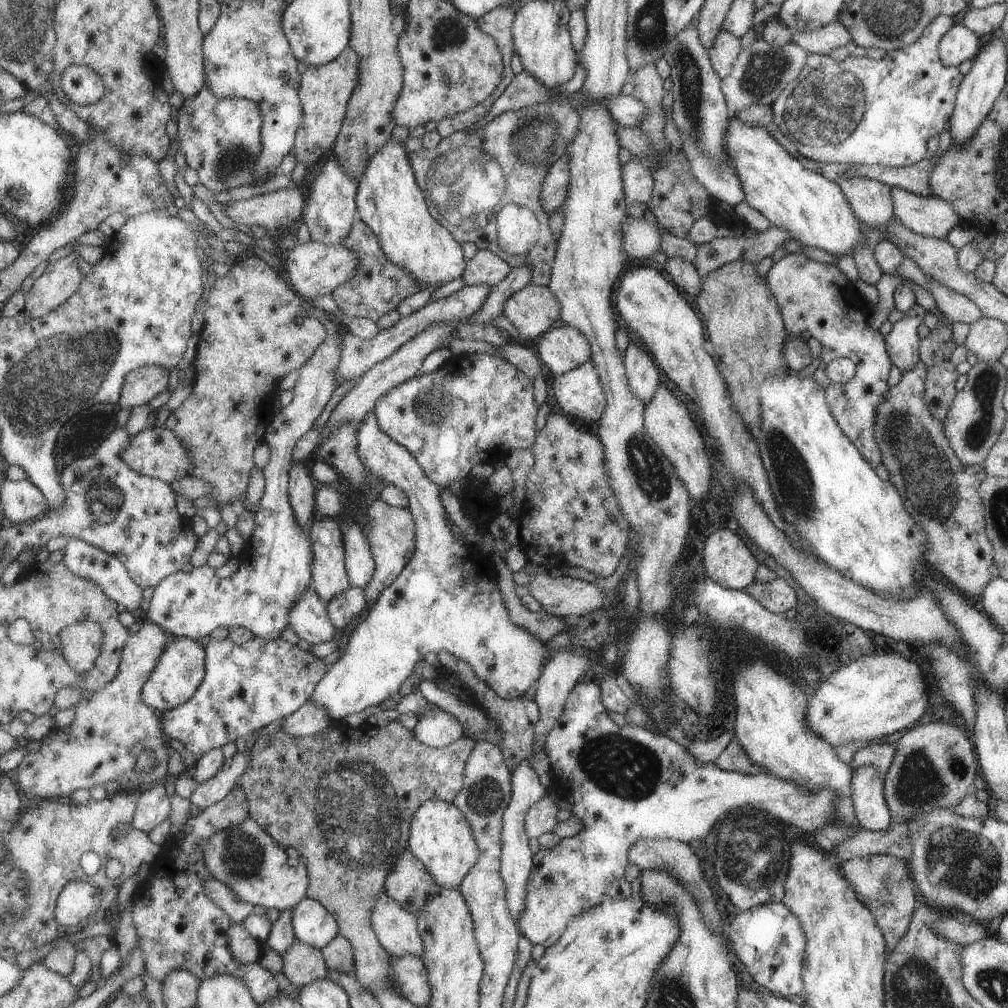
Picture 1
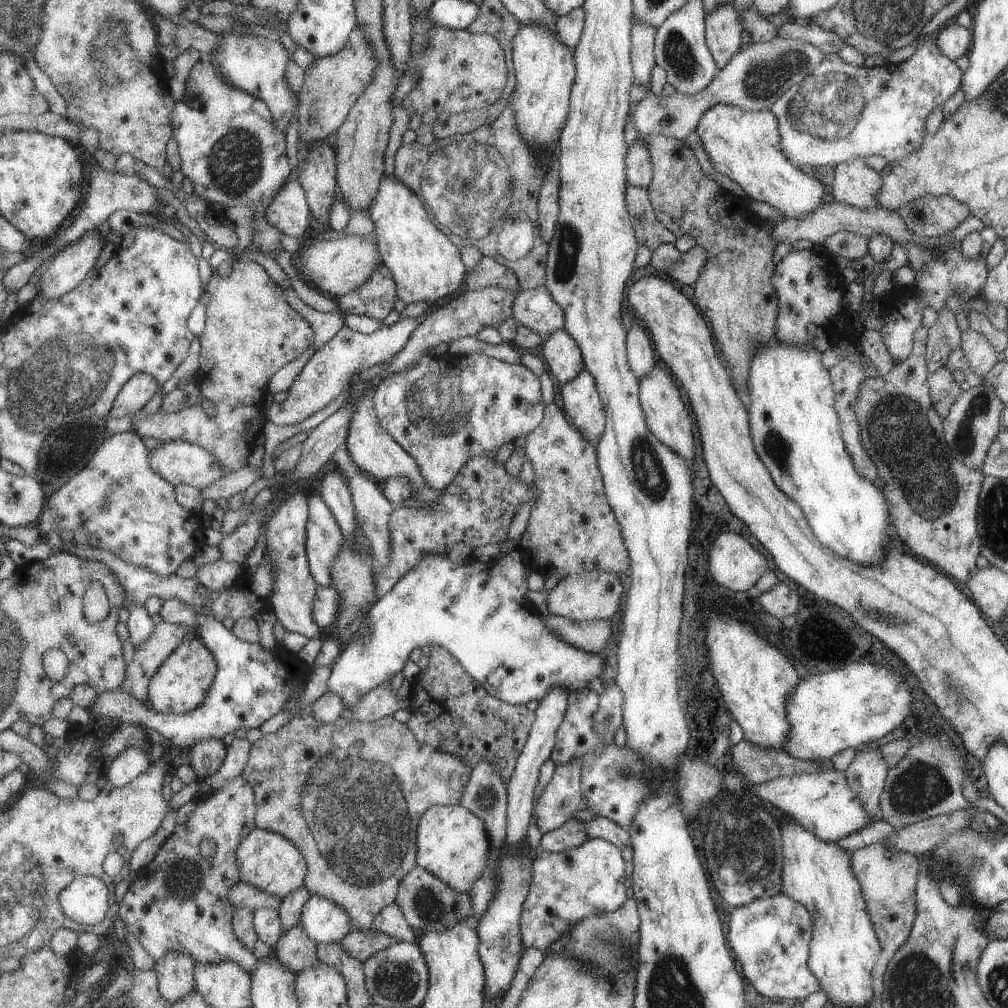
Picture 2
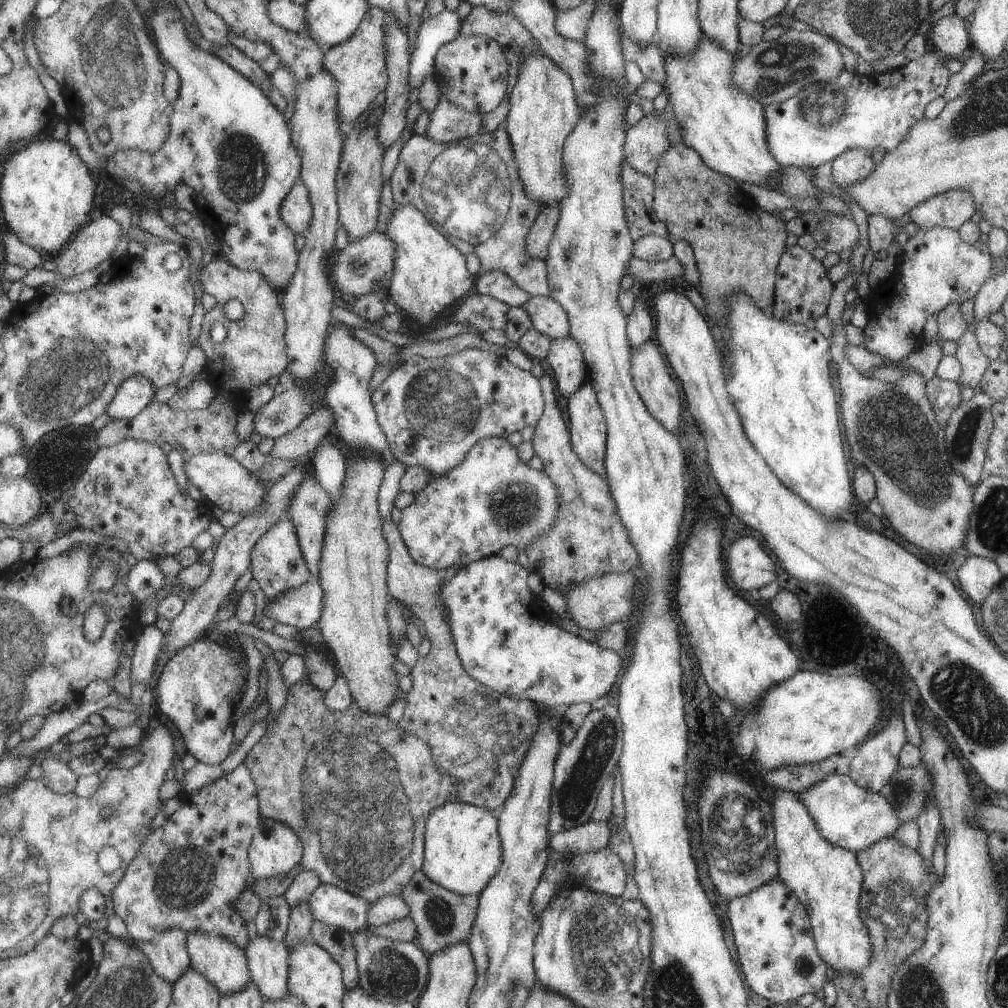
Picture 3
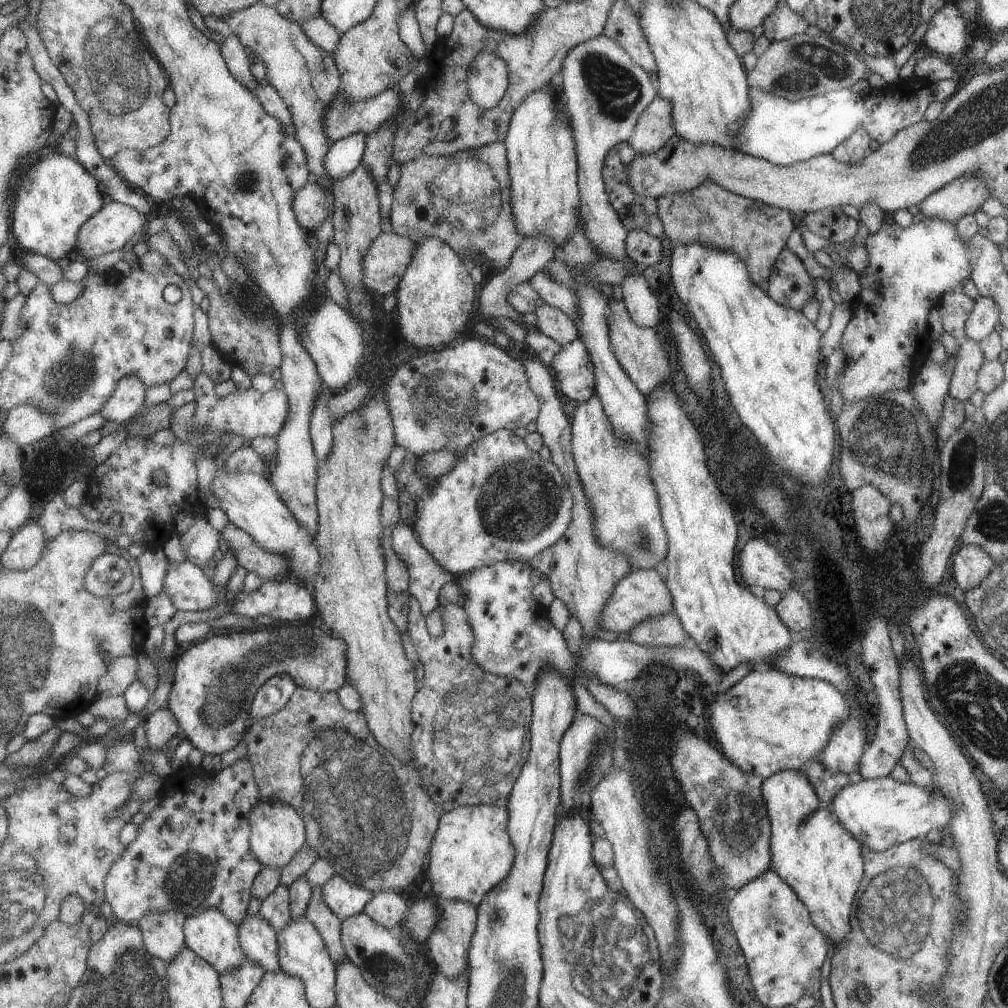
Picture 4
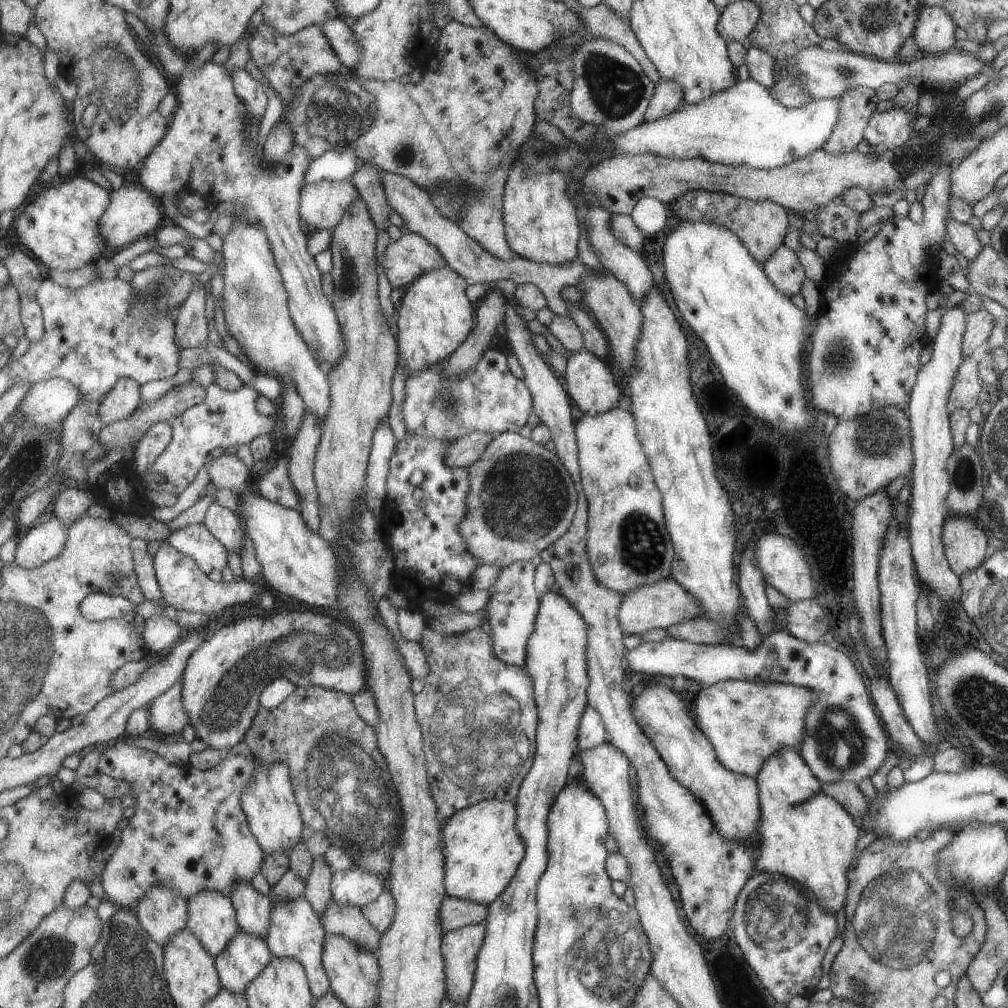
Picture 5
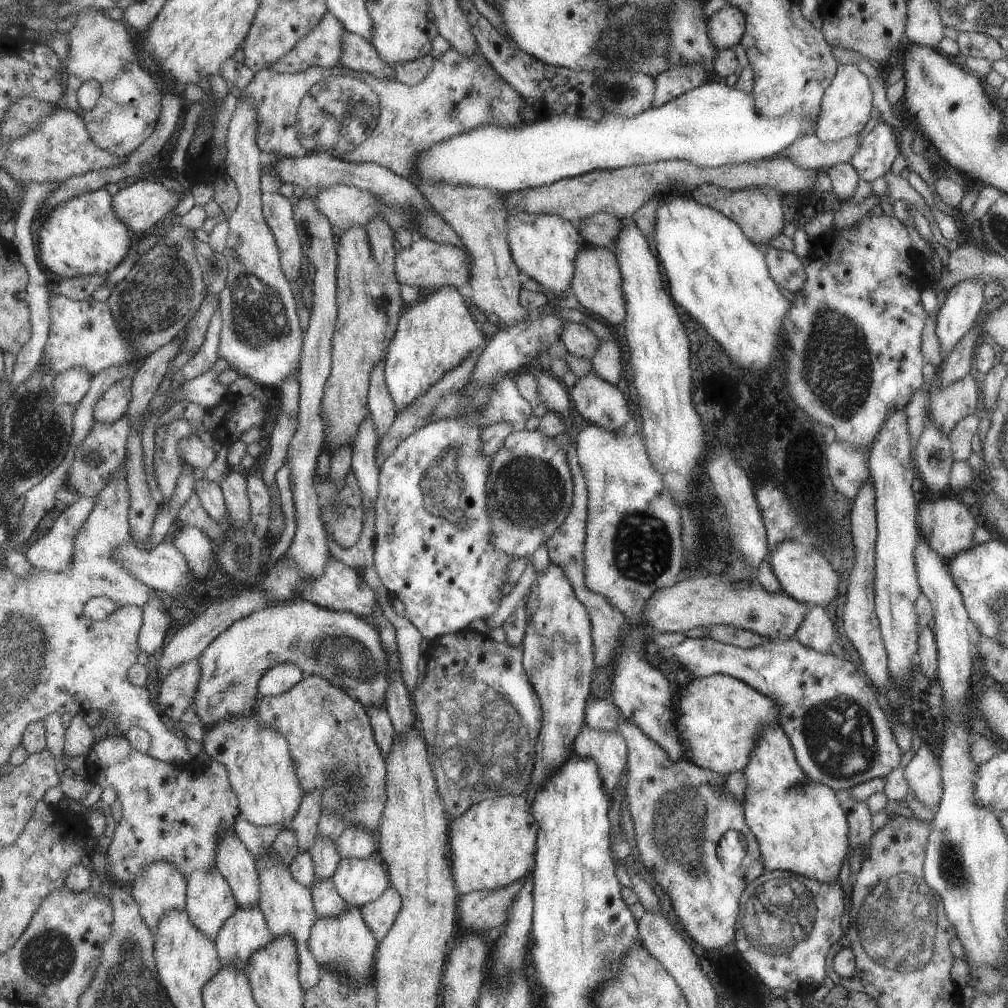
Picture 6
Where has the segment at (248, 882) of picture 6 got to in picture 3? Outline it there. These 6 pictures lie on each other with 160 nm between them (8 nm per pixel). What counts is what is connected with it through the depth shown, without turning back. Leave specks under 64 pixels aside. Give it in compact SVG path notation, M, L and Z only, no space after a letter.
M258 933L247 943L246 955L252 972L252 980L258 984L259 990L263 993L265 1000L277 1000L290 992L291 950L285 941L278 941Z

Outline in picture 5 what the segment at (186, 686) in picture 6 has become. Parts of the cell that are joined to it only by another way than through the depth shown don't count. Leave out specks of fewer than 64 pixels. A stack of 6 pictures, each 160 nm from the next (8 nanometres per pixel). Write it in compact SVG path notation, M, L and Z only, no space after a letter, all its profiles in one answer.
M182 678L179 684L175 684L175 687L169 688L155 699L149 708L151 729L163 738L182 733L185 725L189 723L181 692L183 692Z

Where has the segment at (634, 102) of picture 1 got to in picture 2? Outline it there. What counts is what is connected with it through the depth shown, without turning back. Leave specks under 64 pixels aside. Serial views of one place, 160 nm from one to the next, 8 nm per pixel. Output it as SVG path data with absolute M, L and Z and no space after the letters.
M775 36L765 42L751 42L748 45L741 46L731 57L731 60L729 60L723 68L718 69L717 74L711 79L711 82L703 90L694 95L684 95L675 92L668 97L664 97L649 92L640 101L634 104L631 109L629 122L634 124L639 136L663 135L683 141L685 136L694 130L703 111L706 111L715 103L729 103L730 105L737 105L739 108L747 111L769 110L773 102L775 102L785 90L790 86L799 84L807 75L814 74L815 68L821 62L823 55L824 52L820 48L797 39L780 39Z

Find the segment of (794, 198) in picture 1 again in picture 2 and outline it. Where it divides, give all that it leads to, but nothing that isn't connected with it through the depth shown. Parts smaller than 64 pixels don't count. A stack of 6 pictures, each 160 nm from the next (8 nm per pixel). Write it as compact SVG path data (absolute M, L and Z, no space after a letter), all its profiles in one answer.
M715 103L706 111L703 111L693 131L699 137L699 142L715 172L724 174L733 182L737 182L749 198L759 200L759 202L767 202L773 208L777 208L783 214L783 218L800 218L800 216L814 211L819 205L822 205L821 195L826 193L823 184L815 176L812 177L807 175L807 172L803 172L809 164L805 163L803 166L795 167L783 156L778 135L777 118L771 111L767 109L747 111L729 103Z

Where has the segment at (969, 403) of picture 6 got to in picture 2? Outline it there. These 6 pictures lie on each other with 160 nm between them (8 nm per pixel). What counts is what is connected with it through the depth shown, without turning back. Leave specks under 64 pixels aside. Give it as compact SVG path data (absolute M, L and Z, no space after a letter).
M966 329L960 332L960 346L968 360L968 368L978 376L984 376L997 364L997 353L982 334Z

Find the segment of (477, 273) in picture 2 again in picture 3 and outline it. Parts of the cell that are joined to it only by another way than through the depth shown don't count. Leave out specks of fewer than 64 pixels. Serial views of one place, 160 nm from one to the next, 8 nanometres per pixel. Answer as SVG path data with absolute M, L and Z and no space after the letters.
M480 271L474 280L475 292L501 301L508 307L522 307L530 297L506 274L499 271Z

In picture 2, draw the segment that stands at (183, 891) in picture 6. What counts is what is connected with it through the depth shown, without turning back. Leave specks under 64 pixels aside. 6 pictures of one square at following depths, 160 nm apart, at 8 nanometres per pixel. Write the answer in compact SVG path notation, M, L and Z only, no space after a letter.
M173 949L156 962L159 988L170 1004L195 990L196 963L191 953Z

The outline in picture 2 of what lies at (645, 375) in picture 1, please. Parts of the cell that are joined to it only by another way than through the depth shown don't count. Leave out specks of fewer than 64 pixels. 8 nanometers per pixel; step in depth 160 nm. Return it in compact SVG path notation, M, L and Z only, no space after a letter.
M637 320L633 322L631 328L627 331L627 356L628 364L641 382L650 368L656 364L653 360L653 348L651 342L641 326L637 326Z

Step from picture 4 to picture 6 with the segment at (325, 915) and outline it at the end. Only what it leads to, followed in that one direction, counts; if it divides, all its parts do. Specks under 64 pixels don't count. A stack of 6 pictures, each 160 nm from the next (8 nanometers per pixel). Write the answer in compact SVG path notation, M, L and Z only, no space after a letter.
M319 838L315 840L315 846L310 850L313 864L315 864L316 880L313 883L318 883L323 880L334 879L335 872L341 864L341 854L335 846L335 842L329 838Z

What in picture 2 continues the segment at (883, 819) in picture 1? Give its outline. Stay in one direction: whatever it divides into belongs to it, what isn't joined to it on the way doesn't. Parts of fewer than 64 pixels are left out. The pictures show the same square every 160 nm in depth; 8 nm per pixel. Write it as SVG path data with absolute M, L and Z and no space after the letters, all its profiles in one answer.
M876 748L857 751L844 772L846 783L862 802L871 822L880 820L878 798L885 786L888 770L889 766Z

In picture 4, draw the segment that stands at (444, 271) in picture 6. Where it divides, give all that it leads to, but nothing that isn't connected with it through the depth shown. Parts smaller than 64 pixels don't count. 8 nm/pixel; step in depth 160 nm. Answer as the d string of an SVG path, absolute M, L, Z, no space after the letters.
M383 233L368 249L363 258L362 283L377 294L378 299L393 294L415 256L416 240L399 236L397 233Z

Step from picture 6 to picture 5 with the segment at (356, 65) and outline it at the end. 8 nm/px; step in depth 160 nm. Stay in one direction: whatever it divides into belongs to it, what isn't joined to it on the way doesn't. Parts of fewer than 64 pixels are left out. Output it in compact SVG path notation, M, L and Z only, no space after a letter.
M341 17L333 18L333 20L327 20L322 25L323 34L327 36L329 44L338 54L343 65L351 69L357 62L359 62L359 56L361 56L361 48L357 42L353 42L353 36L351 36L351 30L347 27L347 22Z

